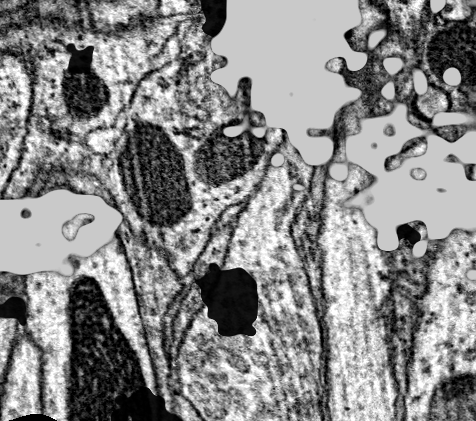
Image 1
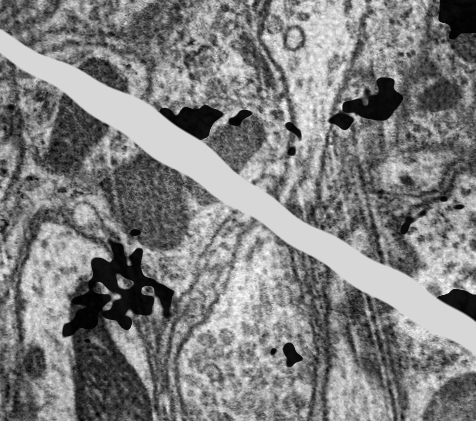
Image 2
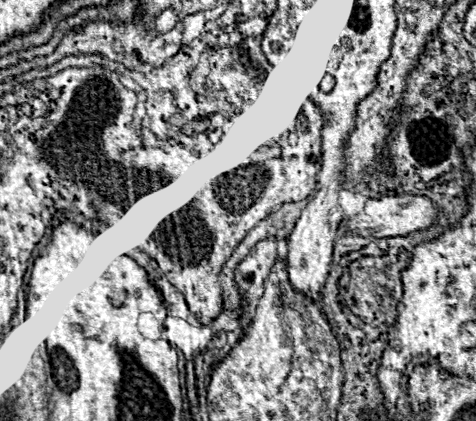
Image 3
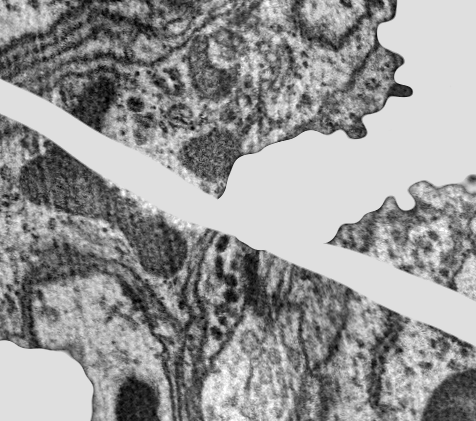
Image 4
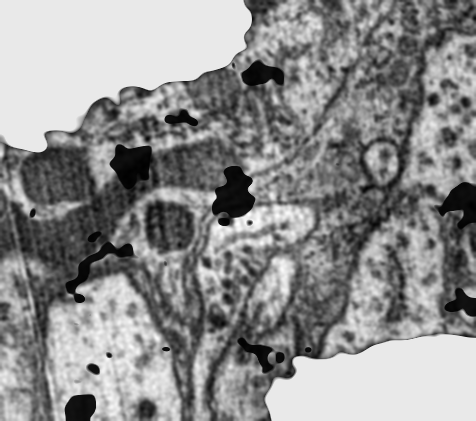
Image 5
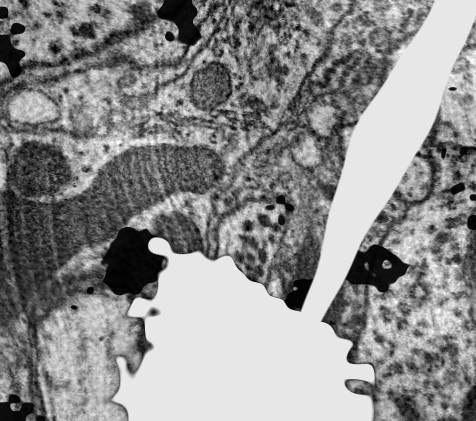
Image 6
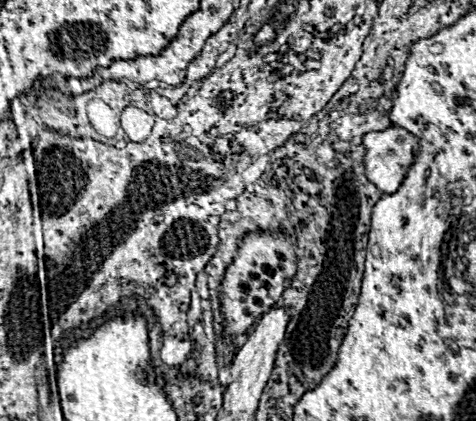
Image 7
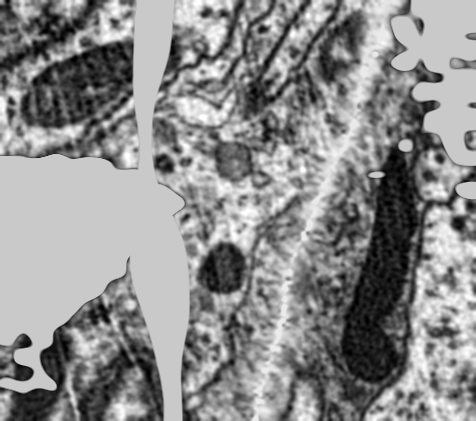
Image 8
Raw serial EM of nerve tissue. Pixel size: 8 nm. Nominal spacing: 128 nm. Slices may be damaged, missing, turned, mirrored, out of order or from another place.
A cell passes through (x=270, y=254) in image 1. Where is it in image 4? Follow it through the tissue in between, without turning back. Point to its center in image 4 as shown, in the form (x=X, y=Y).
(x=245, y=404)

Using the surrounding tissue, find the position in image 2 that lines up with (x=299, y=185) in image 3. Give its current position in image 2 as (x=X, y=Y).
(x=282, y=151)

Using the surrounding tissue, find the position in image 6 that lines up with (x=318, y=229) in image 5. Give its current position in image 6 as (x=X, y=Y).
(x=303, y=212)

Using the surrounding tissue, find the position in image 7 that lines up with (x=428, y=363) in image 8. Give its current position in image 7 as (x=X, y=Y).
(x=377, y=384)

